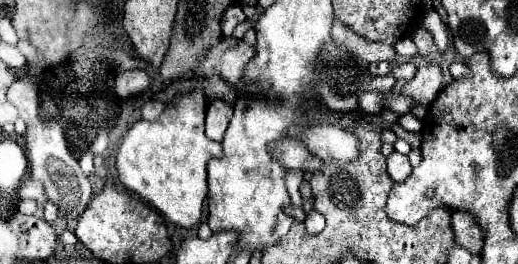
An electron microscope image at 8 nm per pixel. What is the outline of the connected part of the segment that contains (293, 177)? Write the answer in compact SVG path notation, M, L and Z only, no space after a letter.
M289 170L285 174L285 186L287 186L287 192L291 196L291 204L293 206L301 206L303 200L301 200L301 194L299 194L299 186L303 182L303 172L301 170Z

